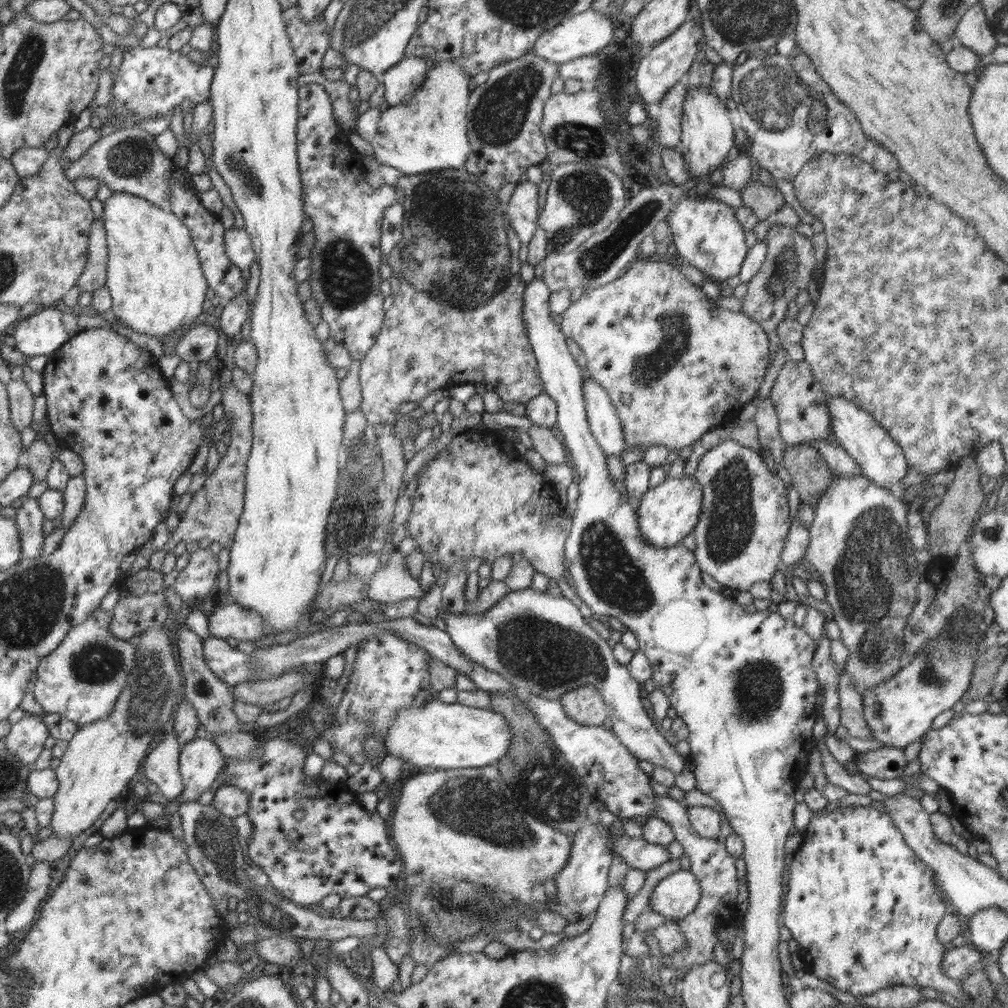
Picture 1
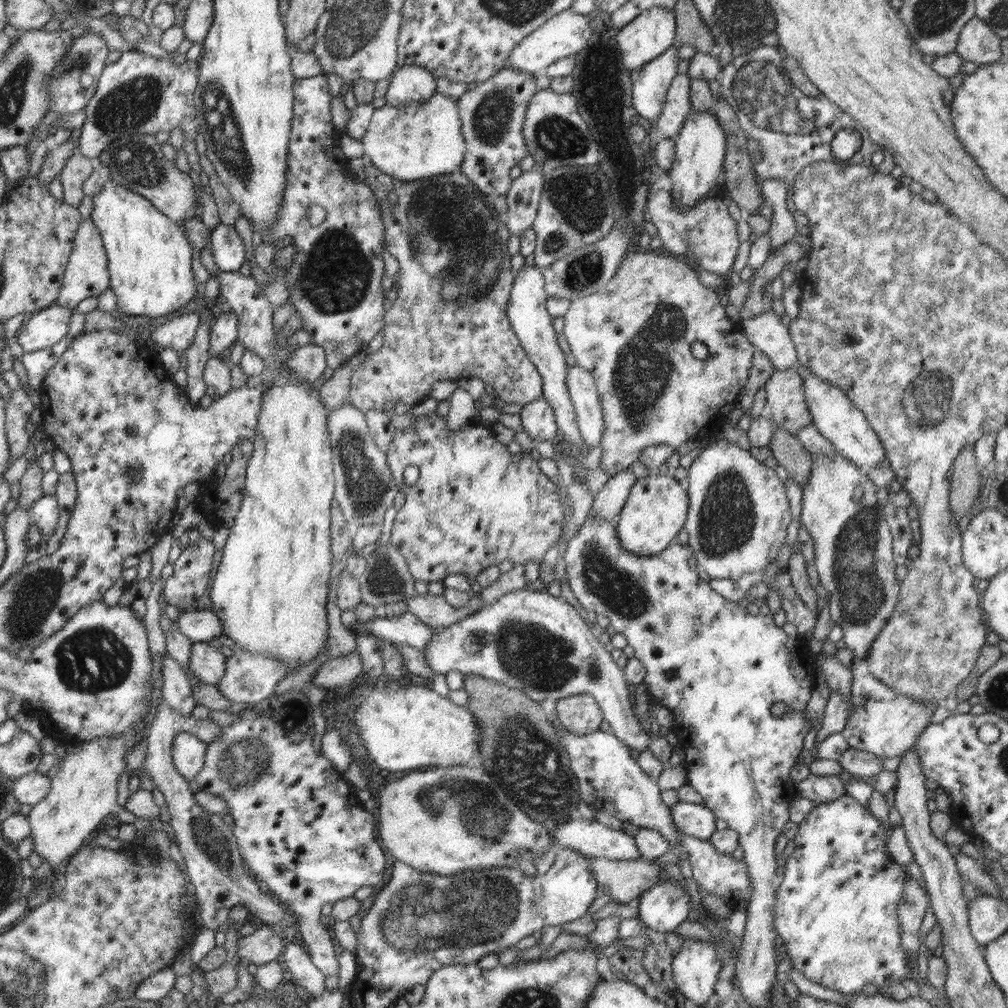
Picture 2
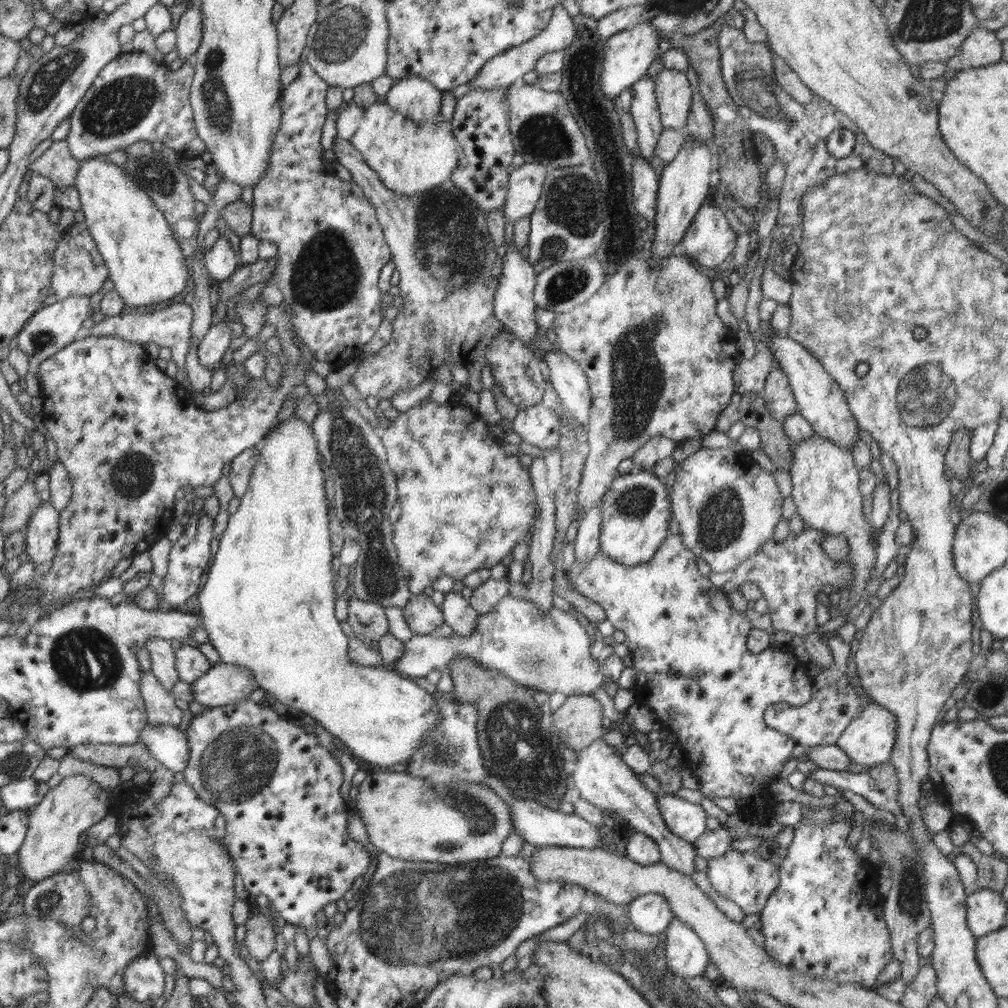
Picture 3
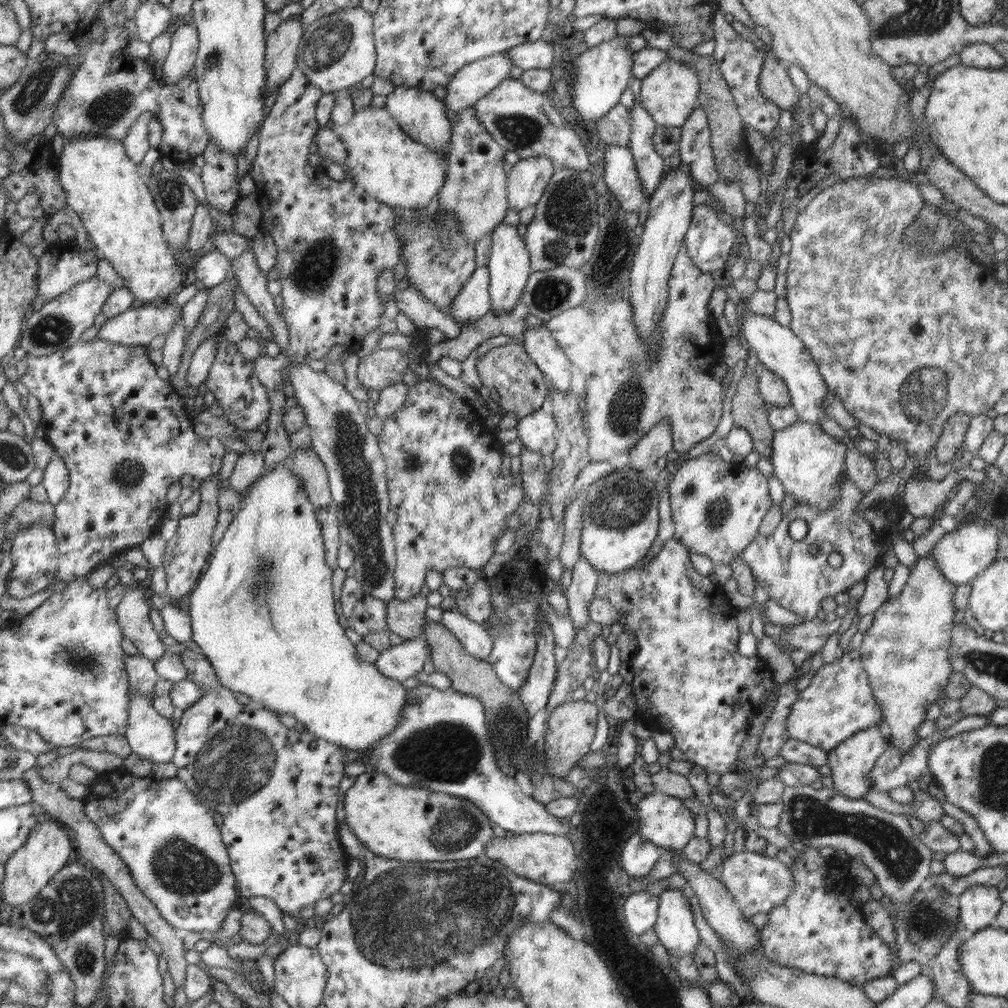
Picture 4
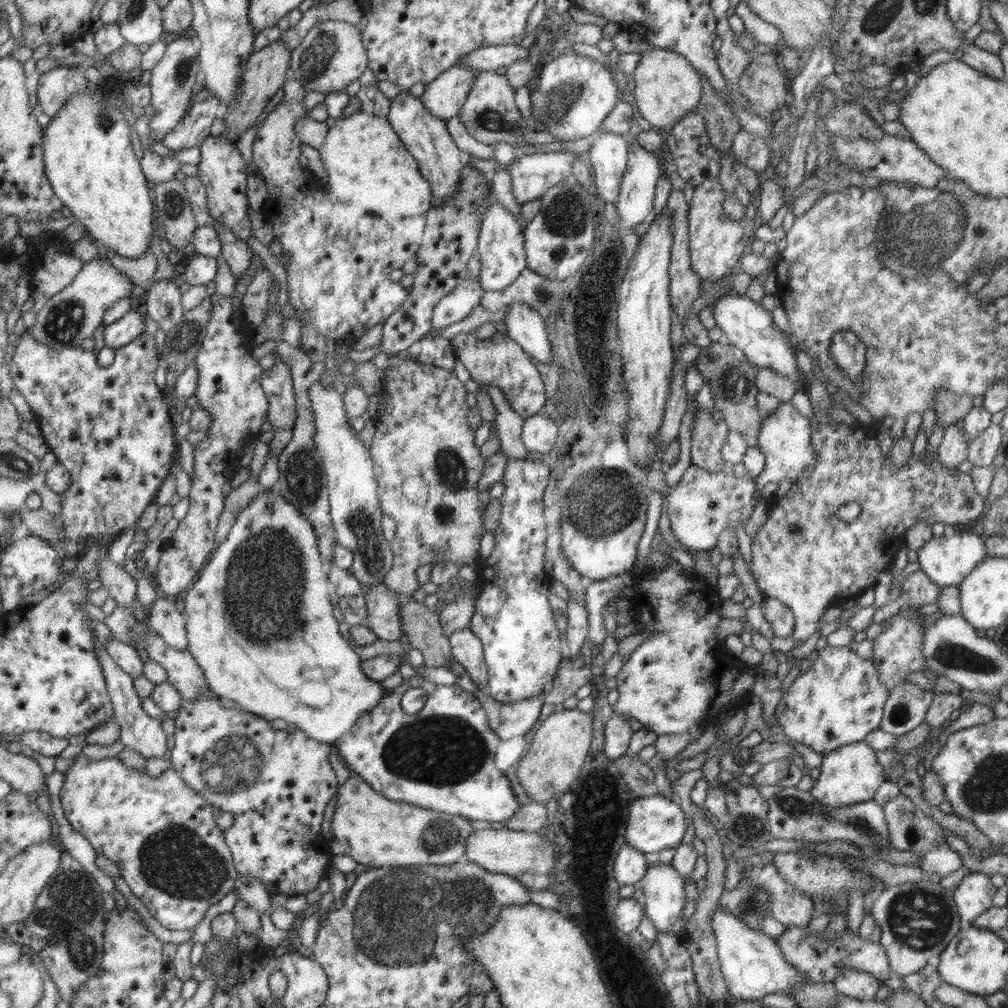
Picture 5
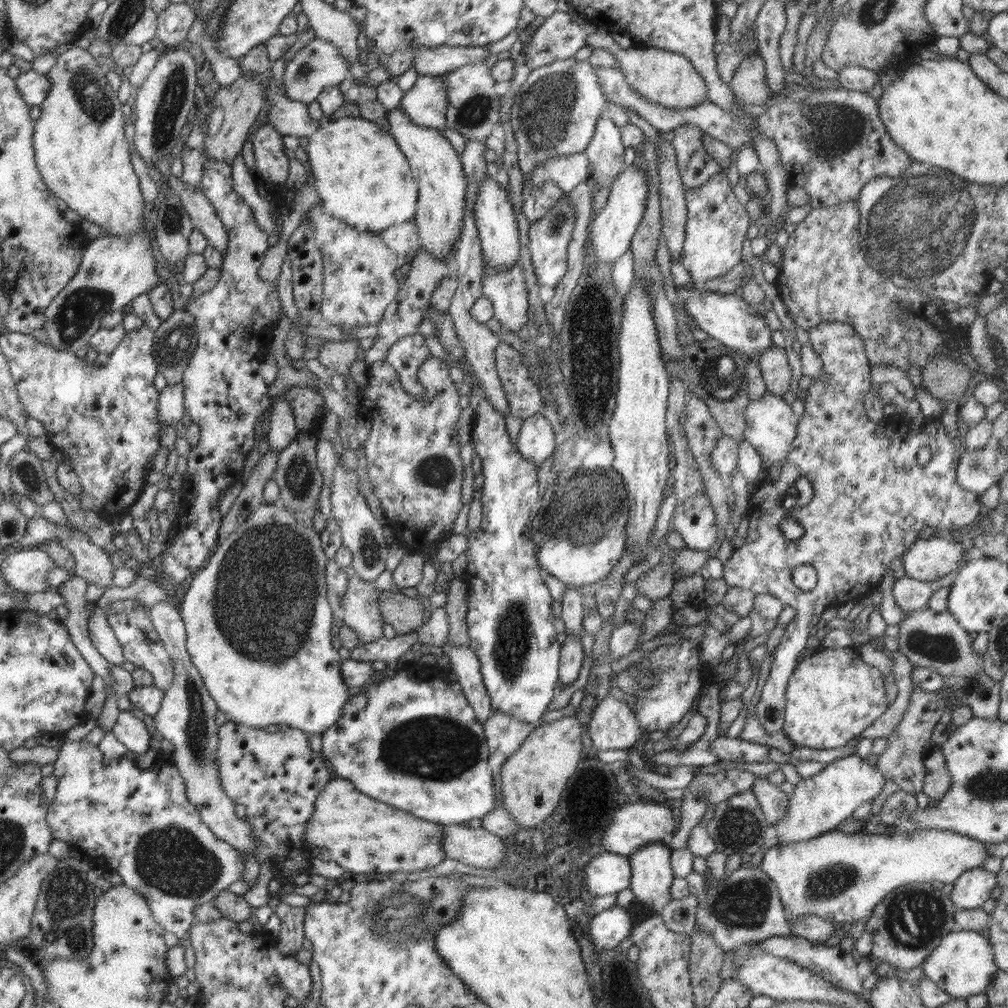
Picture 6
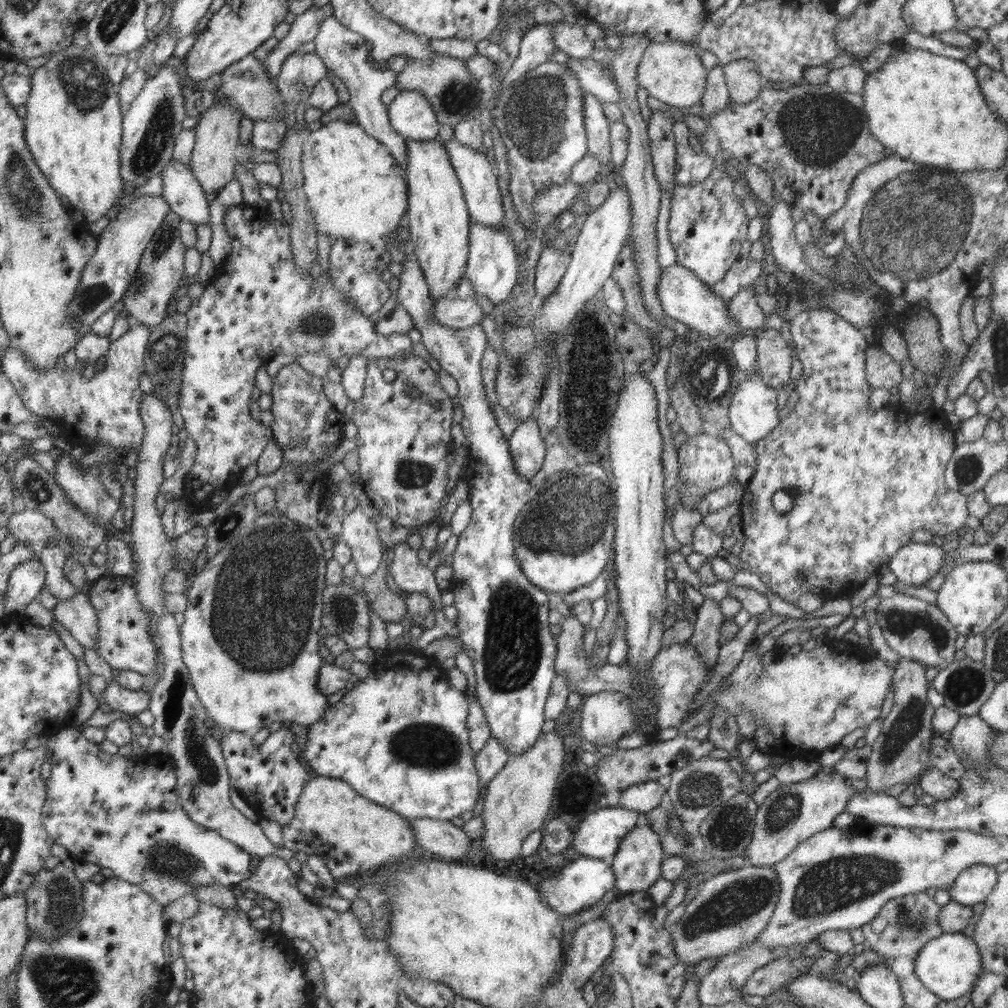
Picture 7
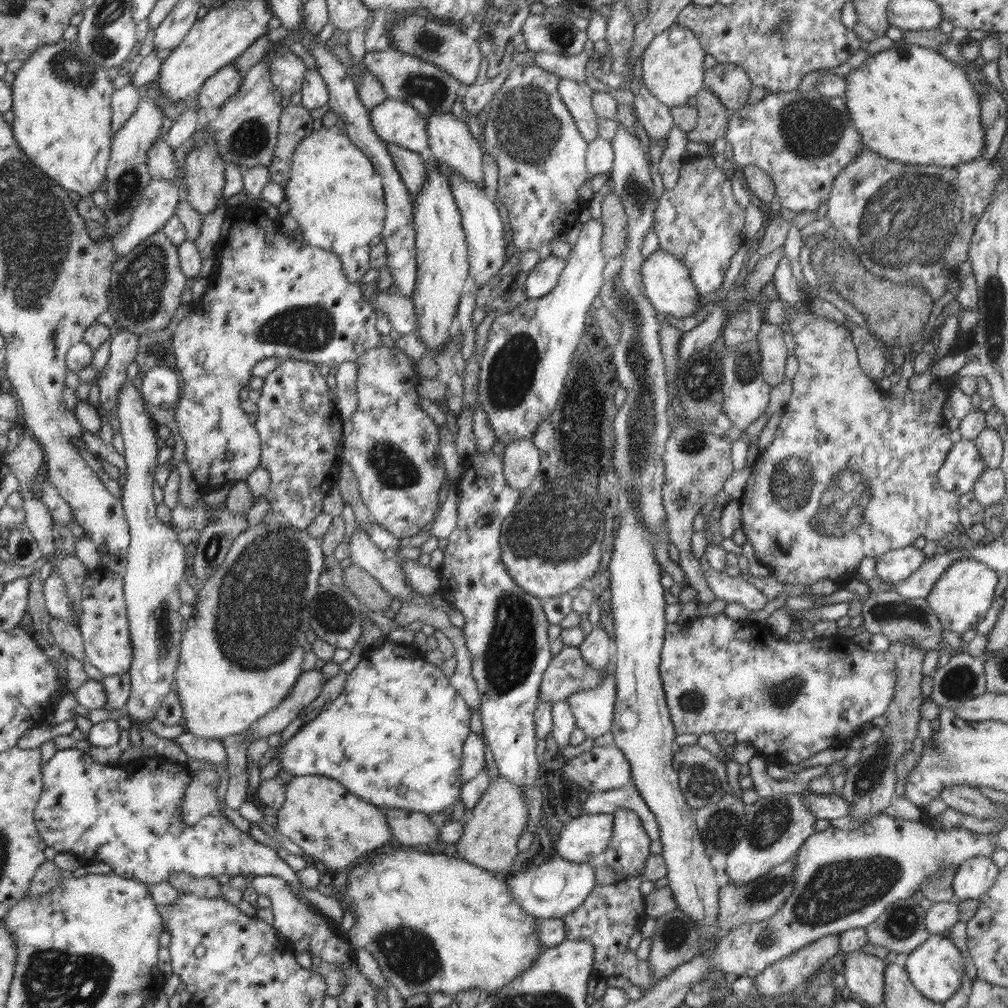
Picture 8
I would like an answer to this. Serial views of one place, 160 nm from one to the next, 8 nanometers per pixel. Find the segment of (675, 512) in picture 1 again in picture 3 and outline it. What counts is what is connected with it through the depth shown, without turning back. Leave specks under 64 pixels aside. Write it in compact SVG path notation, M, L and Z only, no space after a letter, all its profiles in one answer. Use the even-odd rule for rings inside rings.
M636 469L619 474L601 498L599 552L626 566L650 561L670 532L668 524L672 514L665 484L654 473Z

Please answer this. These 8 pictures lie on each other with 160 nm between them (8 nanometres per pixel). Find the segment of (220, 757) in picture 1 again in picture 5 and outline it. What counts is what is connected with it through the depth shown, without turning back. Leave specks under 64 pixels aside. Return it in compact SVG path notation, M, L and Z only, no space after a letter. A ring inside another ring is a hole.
M96 640L95 653L97 654L98 662L100 663L108 694L114 709L113 719L119 724L121 743L129 749L139 752L145 758L154 756L156 758L164 758L164 754L168 752L168 738L162 729L160 719L150 717L142 709L142 698L136 694L133 685L133 678L114 662L114 659L100 646Z

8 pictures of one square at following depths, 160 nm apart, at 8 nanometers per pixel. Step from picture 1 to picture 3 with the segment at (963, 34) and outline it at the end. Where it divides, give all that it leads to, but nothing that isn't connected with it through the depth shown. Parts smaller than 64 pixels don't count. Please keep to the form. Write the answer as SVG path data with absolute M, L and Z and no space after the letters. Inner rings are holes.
M977 26L960 45L959 52L946 63L950 69L961 71L1000 61L1002 61L1002 47L1001 41L996 38L995 31Z

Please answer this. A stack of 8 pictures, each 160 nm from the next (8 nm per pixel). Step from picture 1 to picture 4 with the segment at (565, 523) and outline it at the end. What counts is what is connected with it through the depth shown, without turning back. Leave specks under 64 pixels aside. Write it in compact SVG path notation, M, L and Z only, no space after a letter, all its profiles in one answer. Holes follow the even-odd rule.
M420 378L411 386L407 386L407 397L404 404L387 419L383 419L384 428L377 436L378 447L386 465L388 481L389 509L397 514L396 523L391 527L395 542L396 569L394 570L395 597L405 601L419 594L422 586L425 586L426 574L430 570L446 572L447 568L465 566L466 568L481 569L495 553L496 539L504 532L506 519L509 514L516 513L516 509L524 500L525 491L523 490L521 475L500 477L502 464L502 445L499 443L486 423L473 411L471 405L462 398L454 394L448 387L438 384L436 381Z

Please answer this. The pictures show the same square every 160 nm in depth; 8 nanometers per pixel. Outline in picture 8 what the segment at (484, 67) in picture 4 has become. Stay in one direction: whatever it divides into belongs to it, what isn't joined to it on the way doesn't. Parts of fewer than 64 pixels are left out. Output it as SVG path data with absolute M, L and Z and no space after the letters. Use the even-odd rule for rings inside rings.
M384 100L370 110L369 117L374 132L385 142L417 152L423 160L433 156L426 132L426 116L408 103Z

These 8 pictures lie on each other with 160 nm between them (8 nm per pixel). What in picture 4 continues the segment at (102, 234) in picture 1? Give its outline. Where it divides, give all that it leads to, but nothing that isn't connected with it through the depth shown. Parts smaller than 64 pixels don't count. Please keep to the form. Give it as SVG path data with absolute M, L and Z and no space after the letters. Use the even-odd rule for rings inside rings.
M57 238L54 242L50 242L38 263L38 295L34 298L32 311L40 311L48 302L58 298L60 294L68 292L70 288L84 279L96 277L100 258L100 253L77 248L70 240L61 242Z

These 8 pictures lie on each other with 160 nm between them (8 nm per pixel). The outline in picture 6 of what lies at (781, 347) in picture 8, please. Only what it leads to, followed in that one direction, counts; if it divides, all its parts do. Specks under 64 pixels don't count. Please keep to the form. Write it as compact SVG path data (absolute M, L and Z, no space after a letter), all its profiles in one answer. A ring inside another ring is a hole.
M774 344L768 347L764 354L757 356L755 363L759 366L768 392L782 397L784 392L790 390L792 370L785 349Z

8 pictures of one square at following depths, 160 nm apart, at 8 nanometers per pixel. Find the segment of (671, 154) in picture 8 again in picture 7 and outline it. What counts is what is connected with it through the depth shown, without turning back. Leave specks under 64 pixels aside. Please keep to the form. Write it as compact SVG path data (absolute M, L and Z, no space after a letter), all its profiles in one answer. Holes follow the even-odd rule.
M676 121L673 124L676 145L676 185L701 183L716 168L714 159L702 150L697 134L686 123Z

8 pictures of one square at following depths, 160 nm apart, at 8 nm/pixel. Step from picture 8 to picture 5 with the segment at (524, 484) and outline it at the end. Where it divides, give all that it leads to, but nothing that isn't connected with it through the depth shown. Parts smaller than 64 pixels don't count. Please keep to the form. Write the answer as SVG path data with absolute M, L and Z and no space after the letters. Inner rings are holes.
M538 412L523 421L522 443L528 452L549 453L557 439L558 426L547 415Z

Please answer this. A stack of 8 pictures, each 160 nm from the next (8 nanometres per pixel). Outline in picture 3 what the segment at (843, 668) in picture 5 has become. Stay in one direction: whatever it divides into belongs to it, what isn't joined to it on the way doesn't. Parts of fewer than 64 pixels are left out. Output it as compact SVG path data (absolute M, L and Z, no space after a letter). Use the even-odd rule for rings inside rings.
M847 671L828 688L818 687L811 699L802 706L790 706L785 702L778 702L768 706L764 713L765 723L774 730L787 734L797 744L807 747L835 744L836 739L848 728L853 718L859 715L863 705L863 687L859 677L851 679Z

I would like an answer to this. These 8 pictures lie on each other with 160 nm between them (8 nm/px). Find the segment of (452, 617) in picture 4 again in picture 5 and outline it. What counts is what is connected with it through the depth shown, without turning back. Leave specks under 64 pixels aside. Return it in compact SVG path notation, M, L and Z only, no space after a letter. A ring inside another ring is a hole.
M467 627L453 632L449 643L454 660L462 664L479 692L486 692L487 666L481 640Z

